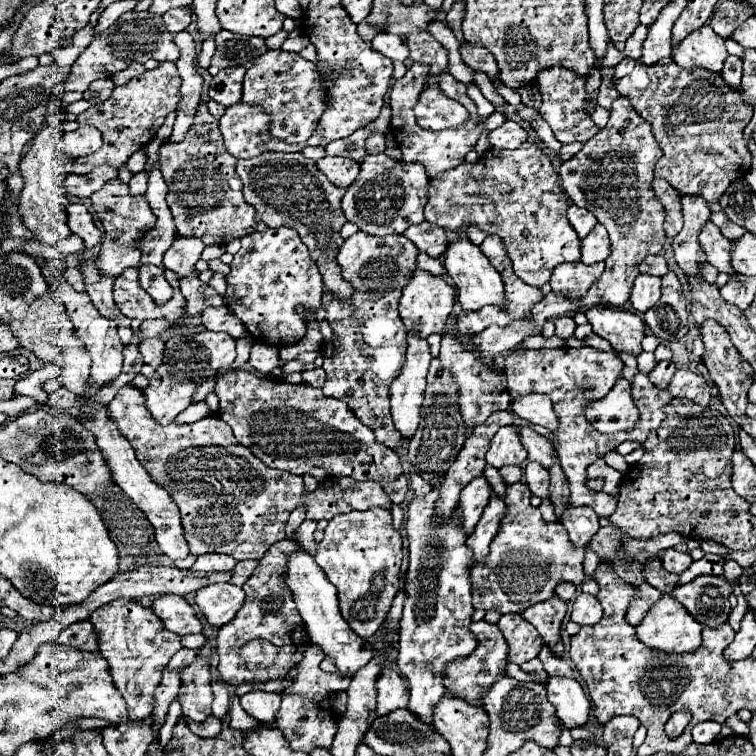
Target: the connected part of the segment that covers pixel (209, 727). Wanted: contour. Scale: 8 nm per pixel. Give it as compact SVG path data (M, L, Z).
M210 715L210 717L208 717L206 721L202 721L202 723L190 721L190 719L186 719L186 723L188 723L188 727L190 727L194 733L198 733L198 737L214 737L214 735L218 735L220 729L222 729L222 721L216 719L214 715Z

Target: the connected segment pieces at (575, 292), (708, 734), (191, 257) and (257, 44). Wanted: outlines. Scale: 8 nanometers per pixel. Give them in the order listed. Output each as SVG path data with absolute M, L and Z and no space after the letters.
M574 261L574 263L564 263L554 267L552 271L552 291L564 291L570 299L580 299L586 295L586 291L590 289L590 285L602 275L604 271L604 263L594 263L594 265L586 265L582 261Z
M704 721L692 727L692 739L694 743L714 743L720 739L720 723L716 721Z
M176 237L164 255L164 267L174 271L178 277L186 277L194 271L194 265L200 259L202 249L204 249L202 239Z
M220 31L216 35L216 51L208 73L216 75L226 67L252 67L254 59L266 53L264 39L234 35L230 31Z

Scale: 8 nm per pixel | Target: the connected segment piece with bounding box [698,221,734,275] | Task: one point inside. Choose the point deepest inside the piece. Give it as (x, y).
(717, 247)

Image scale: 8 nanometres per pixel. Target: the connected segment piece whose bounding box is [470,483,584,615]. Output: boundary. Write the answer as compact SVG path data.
M524 483L508 485L504 503L506 503L508 511L500 523L500 531L494 537L494 543L490 543L490 555L488 555L486 563L474 563L470 567L470 581L474 587L474 591L472 591L474 607L484 609L484 611L494 609L502 615L522 613L528 607L532 607L534 603L550 599L550 595L554 595L554 585L558 585L562 581L580 585L582 583L582 559L584 559L584 547L574 547L570 543L564 525L562 523L546 523L540 517L540 509L530 505L528 485L524 485Z

